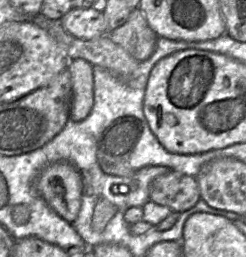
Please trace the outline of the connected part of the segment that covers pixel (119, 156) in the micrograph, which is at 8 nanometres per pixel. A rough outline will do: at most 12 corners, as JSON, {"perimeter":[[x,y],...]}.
{"perimeter":[[133,117],[115,120],[97,142],[109,175],[132,177],[129,156],[141,137]]}

